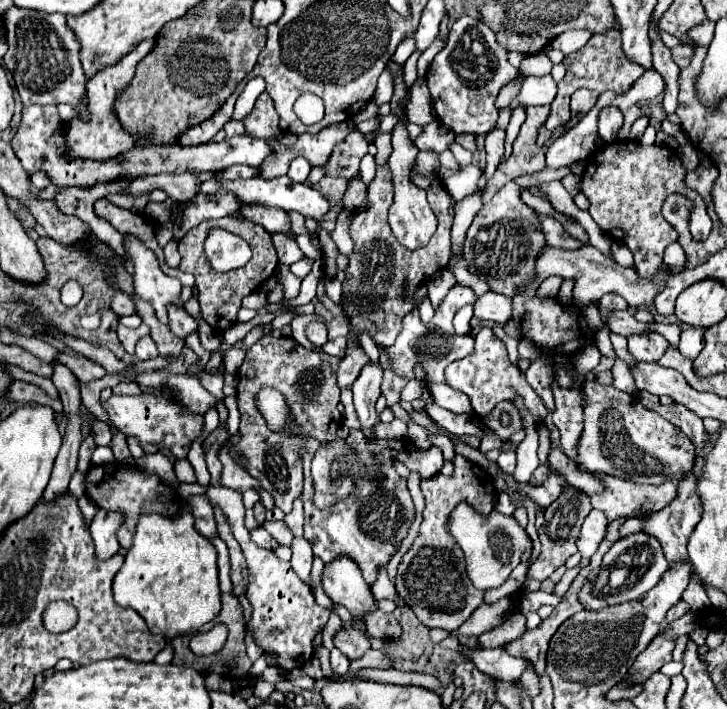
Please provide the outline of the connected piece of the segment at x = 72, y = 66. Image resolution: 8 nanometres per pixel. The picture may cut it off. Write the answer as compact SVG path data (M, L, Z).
M12 6L4 14L4 22L10 46L4 56L4 66L14 76L22 104L48 106L66 102L70 106L78 106L76 118L88 120L88 106L84 104L86 76L80 64L80 44L76 44L76 36L72 36L72 30L66 24L66 16L32 12L26 8Z

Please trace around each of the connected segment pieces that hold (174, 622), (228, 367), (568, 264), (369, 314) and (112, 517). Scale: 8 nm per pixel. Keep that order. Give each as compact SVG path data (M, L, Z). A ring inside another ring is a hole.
M180 512L174 518L160 514L140 516L136 526L134 544L124 558L124 566L114 576L114 598L120 606L134 608L148 624L154 634L164 634L166 638L196 634L198 628L208 624L220 612L220 582L218 582L218 552L210 538L202 536L194 528L194 516L190 512Z
M232 346L228 350L222 352L222 368L228 372L228 374L234 374L238 372L238 368L242 366L244 362L244 348L238 348L238 346Z
M546 246L540 254L540 258L536 260L536 280L526 284L526 288L522 290L522 296L514 296L514 320L520 320L526 311L526 301L532 299L538 286L542 284L542 280L546 280L548 276L560 276L562 280L574 280L574 300L580 306L588 306L592 300L600 300L604 294L608 292L620 292L620 296L630 304L630 306L652 306L654 304L654 296L658 296L664 288L664 284L672 278L672 274L676 274L668 264L660 266L660 272L656 272L656 276L652 276L652 280L644 280L634 266L632 268L622 268L618 266L612 258L602 256L594 246L586 246L580 250L558 250L552 246Z
M388 166L378 168L376 178L368 186L368 200L372 204L370 210L356 210L350 226L350 236L354 240L354 254L350 256L350 264L346 270L346 280L344 280L344 302L342 308L348 316L348 322L354 326L354 334L362 330L370 330L372 338L376 344L386 344L392 346L396 336L402 332L402 320L404 316L416 308L412 302L412 296L402 296L396 292L396 286L400 282L408 282L408 288L416 288L424 284L432 274L442 270L448 264L450 258L450 228L452 228L452 216L448 212L450 208L450 198L442 188L442 180L438 174L428 174L428 176L416 176L412 174L410 180L426 188L428 200L432 204L432 212L438 216L438 228L428 246L418 248L418 250L408 250L402 244L396 242L394 234L390 232L388 226L388 208L392 204L392 184L390 184L390 170Z
M98 510L96 516L92 518L90 530L92 530L92 538L96 544L96 556L98 558L110 558L120 550L120 542L116 540L116 532L124 522L124 514L122 512L106 512L106 510Z

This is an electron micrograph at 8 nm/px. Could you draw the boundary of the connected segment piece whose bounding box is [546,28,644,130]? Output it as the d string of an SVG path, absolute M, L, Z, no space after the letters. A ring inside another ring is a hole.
M610 28L604 34L594 34L588 40L588 44L584 44L578 52L568 54L564 58L564 64L566 64L566 76L558 82L558 94L556 94L554 102L550 104L550 114L546 120L548 130L560 128L570 120L570 96L578 88L588 88L588 90L596 90L596 92L606 92L606 90L624 92L644 72L644 68L640 68L640 64L636 64L636 62L628 60L628 56L624 56L618 28Z

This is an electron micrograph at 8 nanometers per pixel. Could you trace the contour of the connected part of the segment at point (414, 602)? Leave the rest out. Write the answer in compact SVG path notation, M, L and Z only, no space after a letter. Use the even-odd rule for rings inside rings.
M456 454L452 462L454 462L454 474L450 478L444 474L436 474L420 482L426 500L426 508L422 512L424 520L420 526L420 534L410 546L410 550L404 554L396 576L396 590L400 598L418 616L418 620L428 628L444 628L448 632L464 624L468 616L480 604L484 604L484 590L478 590L468 580L464 552L448 534L446 518L460 500L466 500L482 514L490 514L494 508L494 492L496 492L492 482L484 482L486 476L482 476L478 466L472 464L468 458ZM464 462L468 464L466 468Z

